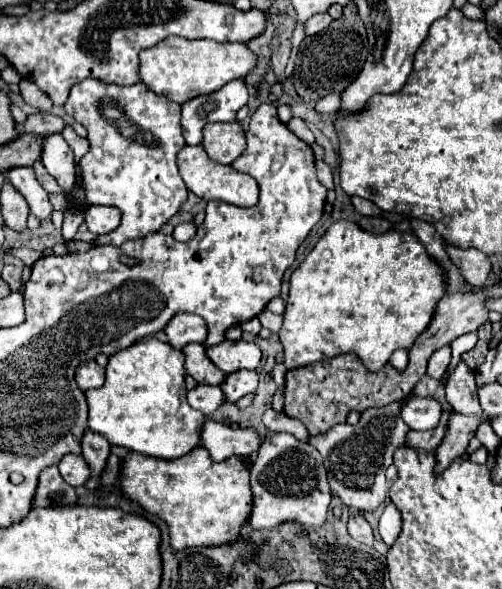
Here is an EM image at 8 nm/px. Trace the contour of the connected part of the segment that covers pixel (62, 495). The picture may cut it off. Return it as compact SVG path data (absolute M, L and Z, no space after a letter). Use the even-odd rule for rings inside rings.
M48 466L38 478L38 488L32 498L32 508L38 506L70 506L76 504L76 488L64 482L58 466Z

